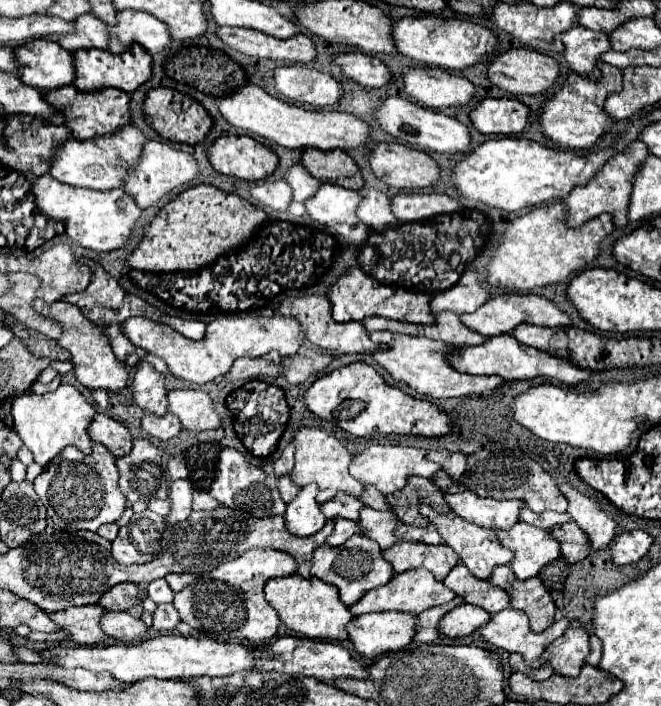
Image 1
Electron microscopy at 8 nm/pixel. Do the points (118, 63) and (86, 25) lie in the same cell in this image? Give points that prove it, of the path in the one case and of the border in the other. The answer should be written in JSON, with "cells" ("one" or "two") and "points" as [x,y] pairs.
{"cells":"two","points":[[74,53],[77,50],[82,49],[108,49]]}

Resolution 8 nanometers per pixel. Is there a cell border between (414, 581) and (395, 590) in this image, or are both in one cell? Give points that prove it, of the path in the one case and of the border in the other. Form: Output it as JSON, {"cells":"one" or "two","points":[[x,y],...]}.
{"cells":"one","points":[[404,584]]}

